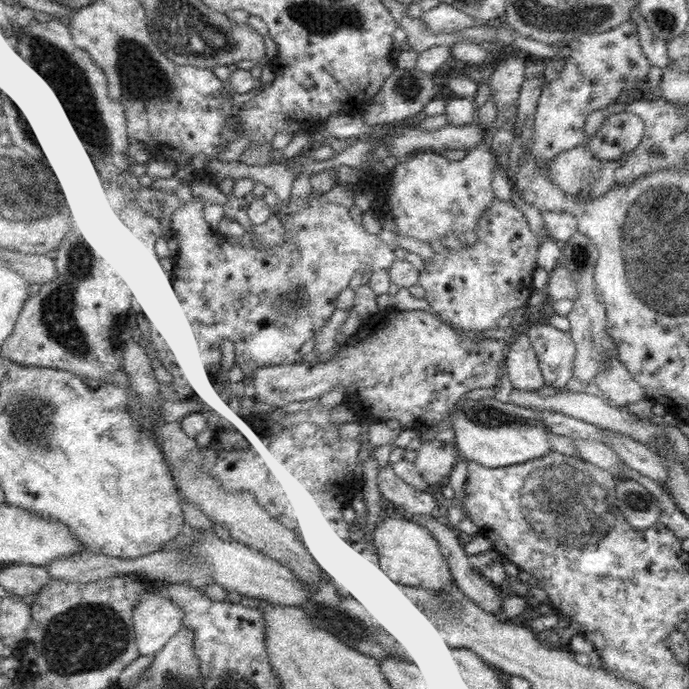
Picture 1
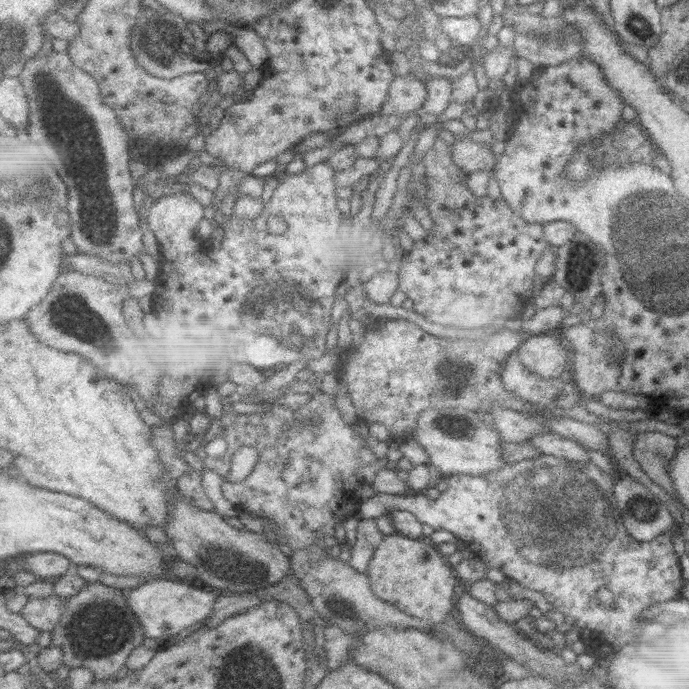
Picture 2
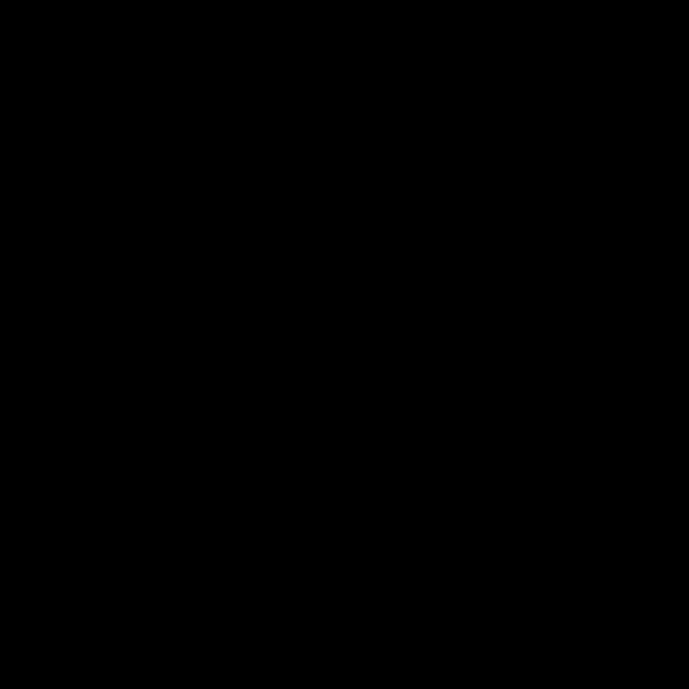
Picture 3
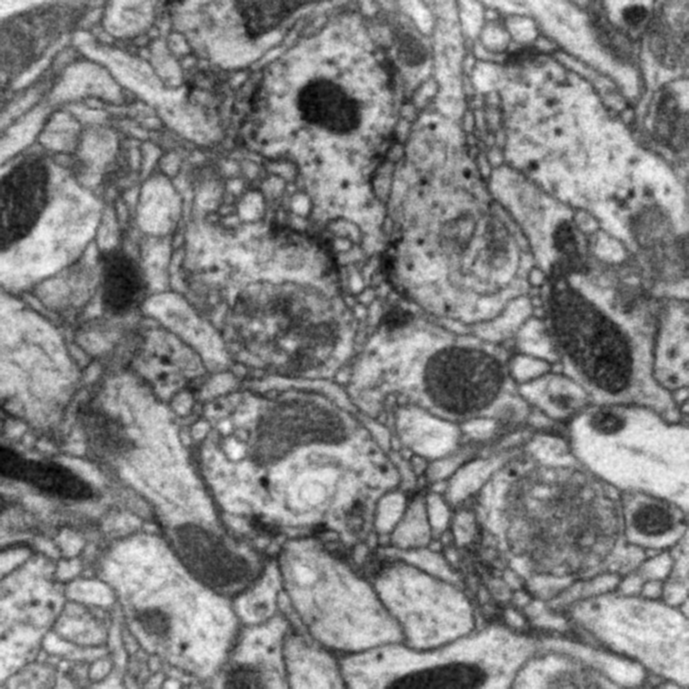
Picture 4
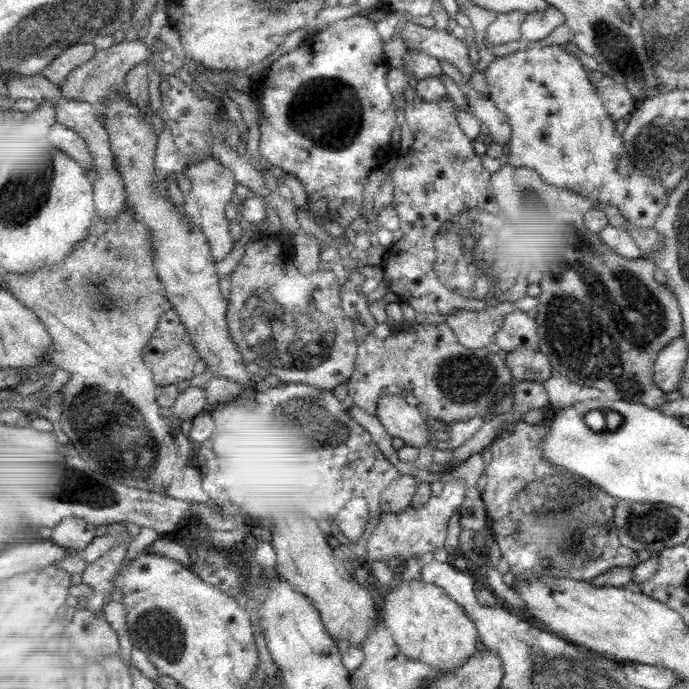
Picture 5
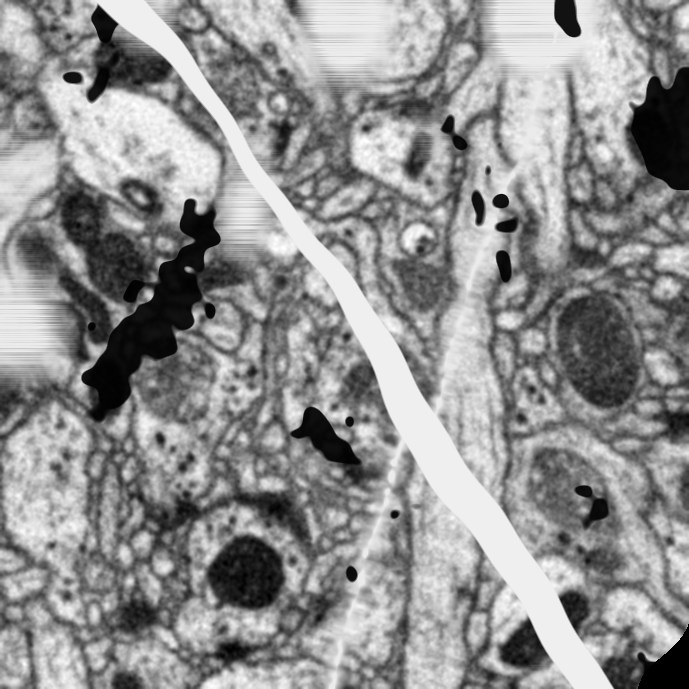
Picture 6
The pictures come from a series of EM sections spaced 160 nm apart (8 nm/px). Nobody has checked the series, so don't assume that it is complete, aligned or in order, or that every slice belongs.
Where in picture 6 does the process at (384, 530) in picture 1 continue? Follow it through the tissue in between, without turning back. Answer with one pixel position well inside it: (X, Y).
(400, 27)

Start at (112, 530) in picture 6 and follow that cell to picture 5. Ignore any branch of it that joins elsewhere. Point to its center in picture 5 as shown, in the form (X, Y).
(436, 43)

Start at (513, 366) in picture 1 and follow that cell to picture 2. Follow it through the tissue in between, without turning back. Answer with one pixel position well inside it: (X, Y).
(548, 393)

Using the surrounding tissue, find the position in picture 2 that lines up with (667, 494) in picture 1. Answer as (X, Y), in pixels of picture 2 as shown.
(659, 500)

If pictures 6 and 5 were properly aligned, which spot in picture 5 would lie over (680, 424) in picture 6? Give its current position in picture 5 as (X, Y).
(11, 403)

